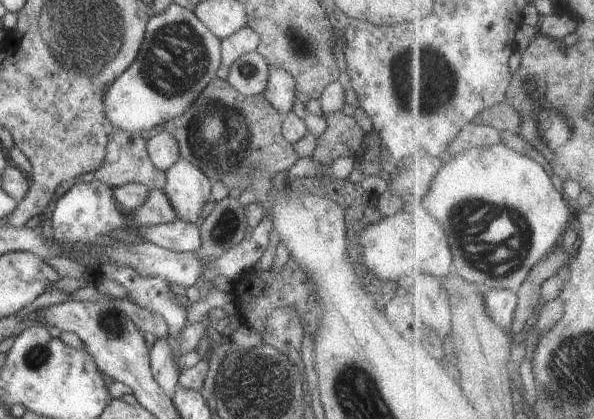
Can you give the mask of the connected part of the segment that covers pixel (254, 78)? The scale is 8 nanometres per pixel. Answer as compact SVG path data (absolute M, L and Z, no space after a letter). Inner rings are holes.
M257 51L236 58L229 66L227 82L243 96L262 94L267 86L270 65Z

